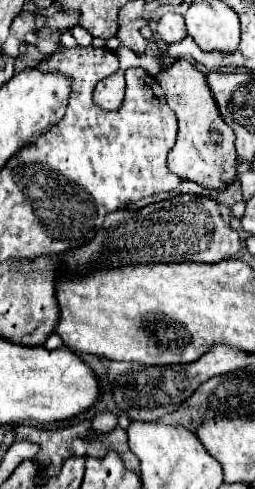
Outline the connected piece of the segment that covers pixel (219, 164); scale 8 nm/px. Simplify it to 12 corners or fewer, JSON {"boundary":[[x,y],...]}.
{"boundary":[[188,60],[156,76],[180,130],[168,170],[220,192],[234,132]]}

